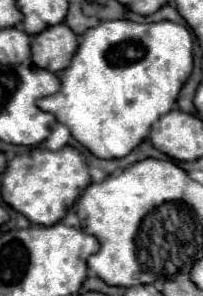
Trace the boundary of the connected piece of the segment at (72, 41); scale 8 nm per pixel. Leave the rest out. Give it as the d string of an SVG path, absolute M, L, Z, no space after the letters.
M63 22L57 26L49 26L41 34L33 36L31 58L35 66L43 70L61 72L65 70L65 66L69 66L73 54L77 52L77 46L77 34Z

